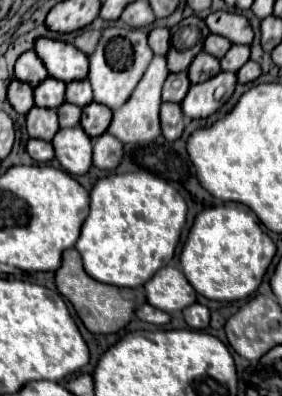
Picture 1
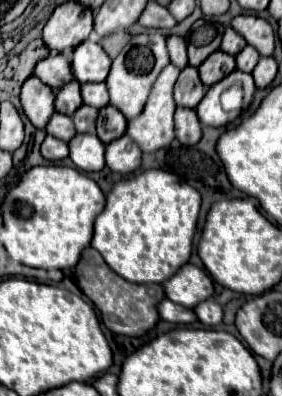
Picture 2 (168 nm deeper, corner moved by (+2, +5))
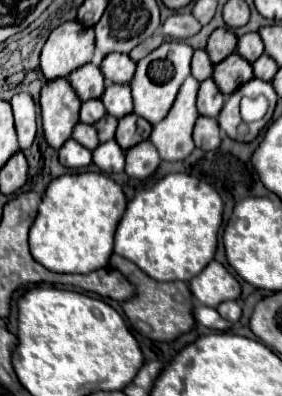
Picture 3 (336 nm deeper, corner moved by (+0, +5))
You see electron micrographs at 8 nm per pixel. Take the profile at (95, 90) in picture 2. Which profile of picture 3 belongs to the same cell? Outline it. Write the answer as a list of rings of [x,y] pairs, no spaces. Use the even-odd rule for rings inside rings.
[[[109,84],[105,88],[105,92],[101,94],[101,102],[105,104],[107,114],[117,116],[117,118],[121,118],[133,110],[131,90],[127,84]]]

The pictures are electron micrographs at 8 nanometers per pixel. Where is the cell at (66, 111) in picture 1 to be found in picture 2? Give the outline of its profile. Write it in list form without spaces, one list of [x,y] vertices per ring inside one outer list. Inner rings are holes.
[[[81,106],[71,118],[75,122],[75,128],[77,132],[95,132],[95,122],[97,122],[97,116],[99,116],[99,110],[97,108],[91,108],[91,106]]]

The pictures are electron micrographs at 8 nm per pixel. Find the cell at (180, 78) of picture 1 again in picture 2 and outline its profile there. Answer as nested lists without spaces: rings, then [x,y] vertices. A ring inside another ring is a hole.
[[[193,66],[181,70],[179,80],[175,84],[175,102],[183,108],[197,108],[205,96],[205,84],[199,80],[199,72]]]

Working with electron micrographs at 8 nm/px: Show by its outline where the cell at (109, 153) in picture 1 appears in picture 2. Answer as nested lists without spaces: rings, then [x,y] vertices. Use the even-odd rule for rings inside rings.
[[[121,136],[119,140],[107,144],[105,160],[113,172],[131,174],[141,166],[141,154],[141,148],[129,136]]]

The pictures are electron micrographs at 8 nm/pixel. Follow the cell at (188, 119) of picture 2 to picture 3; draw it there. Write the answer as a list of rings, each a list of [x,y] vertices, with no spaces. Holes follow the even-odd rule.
[[[199,116],[197,124],[193,128],[193,142],[201,150],[215,150],[221,144],[221,130],[217,126],[215,118]]]

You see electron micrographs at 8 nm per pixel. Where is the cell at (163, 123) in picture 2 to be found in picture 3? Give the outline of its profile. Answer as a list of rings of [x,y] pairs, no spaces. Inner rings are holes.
[[[187,76],[165,120],[153,124],[151,128],[149,140],[153,142],[153,146],[157,148],[163,160],[183,160],[195,148],[191,140],[191,132],[199,116],[195,108],[197,90],[199,90],[199,82],[193,80],[193,76]]]

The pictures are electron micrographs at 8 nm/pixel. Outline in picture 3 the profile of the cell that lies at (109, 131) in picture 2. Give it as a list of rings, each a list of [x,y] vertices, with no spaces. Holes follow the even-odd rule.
[[[127,114],[123,118],[119,118],[117,124],[117,132],[115,132],[115,140],[117,144],[121,144],[123,150],[143,142],[151,132],[151,124],[147,120],[143,120],[141,116],[135,114]]]

